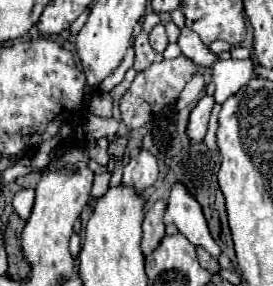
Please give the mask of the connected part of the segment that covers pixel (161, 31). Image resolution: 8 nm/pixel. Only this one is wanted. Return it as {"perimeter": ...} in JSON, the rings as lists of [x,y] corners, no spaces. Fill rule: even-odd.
{"perimeter":[[[157,24],[153,30],[151,30],[151,34],[149,34],[149,42],[151,42],[151,46],[157,50],[157,52],[163,52],[165,48],[167,48],[167,34],[165,34],[165,26],[163,24]]]}

